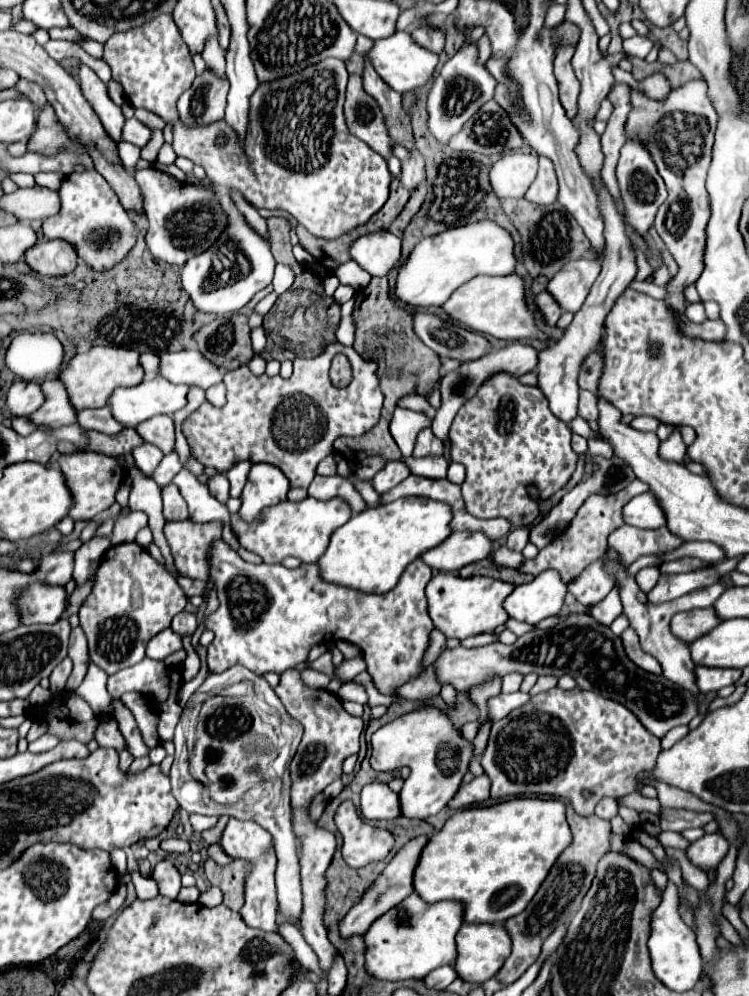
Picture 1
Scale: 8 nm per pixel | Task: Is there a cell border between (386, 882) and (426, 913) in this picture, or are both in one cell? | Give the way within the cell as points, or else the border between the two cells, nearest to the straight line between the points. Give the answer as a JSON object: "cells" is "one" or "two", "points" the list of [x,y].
{"cells":"two","points":[[363,935],[372,925],[372,922],[379,918],[379,915],[385,914],[396,904],[402,902],[406,896],[413,894],[415,891]]}

